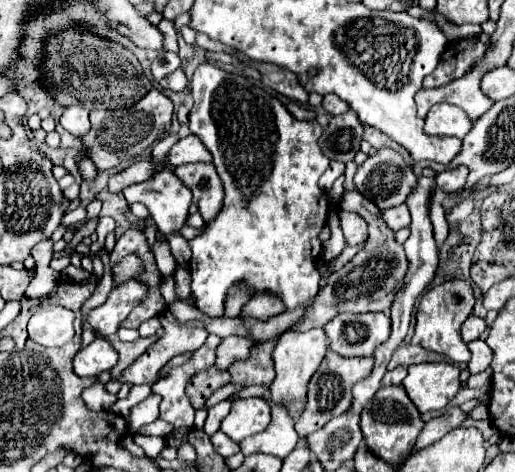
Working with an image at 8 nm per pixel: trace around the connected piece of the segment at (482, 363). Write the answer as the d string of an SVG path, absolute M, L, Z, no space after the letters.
M483 340L469 342L467 346L469 346L471 354L473 354L471 360L469 360L469 372L471 372L471 374L479 374L479 372L487 370L489 364L491 364L491 358L493 358L491 348L489 348Z

